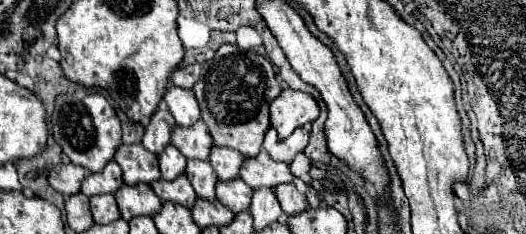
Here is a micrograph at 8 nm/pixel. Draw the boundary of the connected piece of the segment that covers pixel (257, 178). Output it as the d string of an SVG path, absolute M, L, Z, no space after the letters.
M260 151L256 157L244 161L240 179L252 189L260 187L276 189L282 183L294 183L296 177L290 171L288 163L278 163L266 151Z

